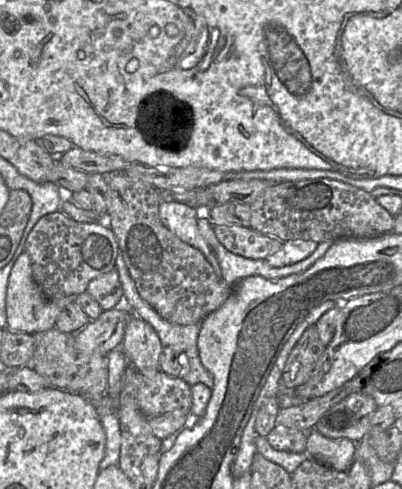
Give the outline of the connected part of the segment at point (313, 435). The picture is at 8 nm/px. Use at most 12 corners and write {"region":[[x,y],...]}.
{"region":[[307,432],[310,458],[338,471],[352,466],[356,446],[346,438]]}

